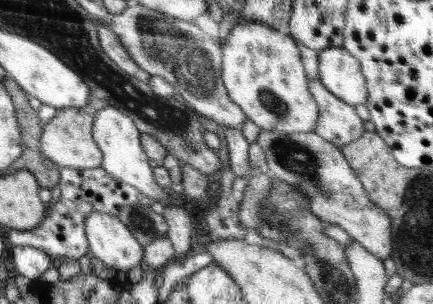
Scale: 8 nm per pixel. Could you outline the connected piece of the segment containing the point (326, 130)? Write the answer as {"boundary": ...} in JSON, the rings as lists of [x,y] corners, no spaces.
{"boundary":[[[318,77],[317,80],[308,80],[308,88],[319,108],[320,116],[317,118],[316,128],[314,129],[317,135],[340,148],[355,139],[359,139],[364,134],[364,121],[357,115],[354,106],[333,95],[320,82]]]}

